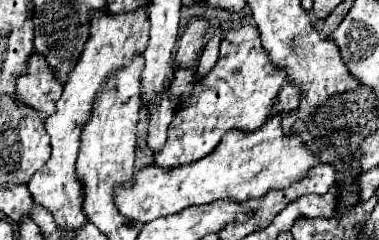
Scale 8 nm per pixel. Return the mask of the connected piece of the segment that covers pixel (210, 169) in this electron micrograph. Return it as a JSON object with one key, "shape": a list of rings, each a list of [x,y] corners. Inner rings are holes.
{"shape":[[[282,114],[273,115],[255,131],[227,131],[215,151],[197,163],[175,169],[163,169],[159,165],[137,169],[131,185],[125,183],[115,187],[117,211],[131,221],[147,223],[191,205],[207,205],[219,199],[243,203],[265,197],[275,189],[287,189],[305,177],[305,173],[319,161],[319,155],[317,151],[311,151],[297,133],[285,133],[281,127],[282,119]]]}

